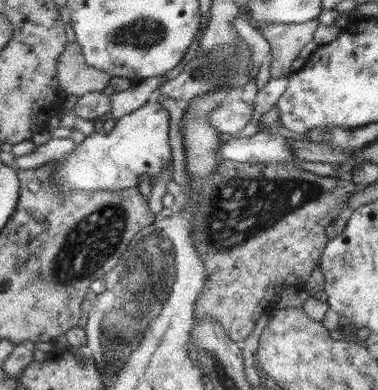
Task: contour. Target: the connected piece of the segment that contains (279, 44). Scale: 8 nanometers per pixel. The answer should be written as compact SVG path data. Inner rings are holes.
M318 18L304 23L258 25L257 30L265 36L271 47L271 77L284 79L290 75L292 62L298 58L302 48L313 40L312 35L319 26Z

